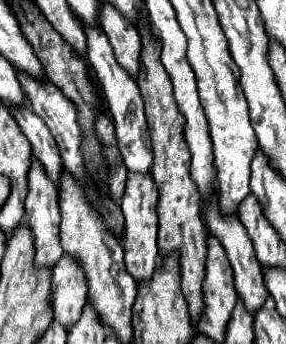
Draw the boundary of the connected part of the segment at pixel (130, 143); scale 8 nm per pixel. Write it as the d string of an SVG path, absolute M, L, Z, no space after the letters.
M84 26L84 34L86 34L86 46L88 46L88 62L92 64L92 68L96 72L96 78L98 78L102 92L104 92L104 98L108 102L108 110L114 118L118 150L124 158L124 164L132 172L150 172L152 146L150 146L148 124L146 124L146 118L144 118L144 102L142 102L138 84L132 76L126 74L126 70L122 70L116 64L114 50L112 50L104 30L86 30L86 26Z

